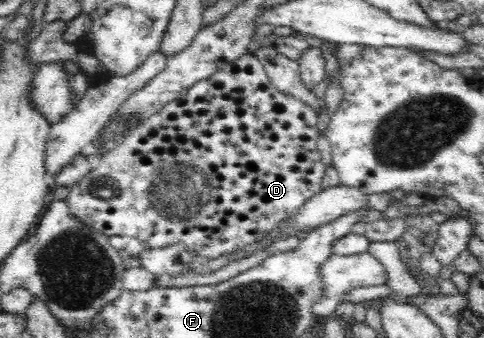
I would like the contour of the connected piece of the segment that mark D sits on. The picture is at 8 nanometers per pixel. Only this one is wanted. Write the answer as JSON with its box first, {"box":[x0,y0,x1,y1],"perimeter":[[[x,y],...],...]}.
{"box":[66,52,325,261],"perimeter":[[[246,52],[207,79],[200,79],[185,91],[181,91],[177,99],[172,99],[159,112],[151,115],[143,123],[135,125],[133,129],[129,129],[119,143],[115,142],[107,149],[106,153],[100,156],[97,167],[85,173],[66,197],[71,215],[107,237],[111,235],[135,237],[143,242],[143,246],[147,249],[165,249],[164,247],[181,244],[190,255],[206,261],[243,250],[243,247],[261,239],[267,231],[271,231],[279,221],[287,219],[313,193],[321,191],[325,164],[321,162],[321,155],[317,148],[317,125],[319,125],[317,117],[318,114],[311,106],[294,95],[273,87],[263,64],[252,53]]]}

